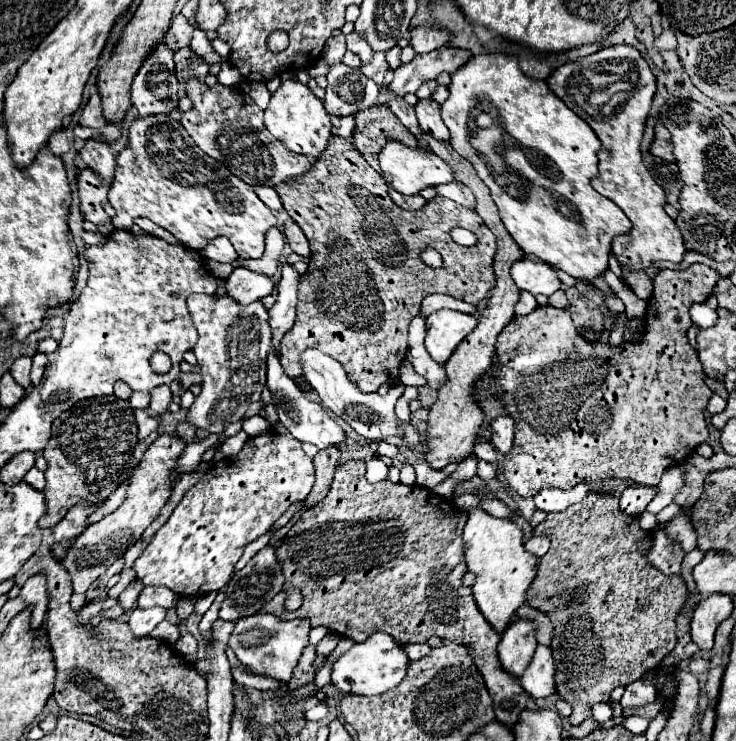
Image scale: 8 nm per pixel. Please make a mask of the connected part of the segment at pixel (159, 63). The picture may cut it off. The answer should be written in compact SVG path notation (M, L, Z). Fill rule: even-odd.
M163 42L151 50L131 84L131 104L141 116L177 110L179 84L173 52Z

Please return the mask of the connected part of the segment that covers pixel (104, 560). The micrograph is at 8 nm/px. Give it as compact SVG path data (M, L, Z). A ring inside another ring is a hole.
M161 434L143 454L143 460L135 468L133 476L129 478L129 490L125 502L111 514L107 514L103 520L91 524L85 532L81 532L71 546L67 548L65 556L59 560L59 564L67 570L71 576L73 584L73 598L71 606L79 610L85 604L85 590L93 580L97 580L117 558L125 554L129 546L133 546L143 530L157 518L159 510L165 506L169 494L171 494L171 484L169 484L169 470L177 464L177 458L181 456L185 444L179 440L175 434Z

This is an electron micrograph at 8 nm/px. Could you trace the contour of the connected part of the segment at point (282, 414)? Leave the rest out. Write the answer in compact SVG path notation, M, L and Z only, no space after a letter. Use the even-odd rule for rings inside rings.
M271 350L269 358L267 358L267 386L273 392L273 404L277 406L279 422L289 430L289 434L295 440L311 442L317 448L329 448L329 446L335 446L345 440L345 432L337 424L337 420L333 420L333 416L329 416L329 412L321 404L307 400L301 394L301 390L297 388L297 384L283 372L283 368L275 356L275 350Z

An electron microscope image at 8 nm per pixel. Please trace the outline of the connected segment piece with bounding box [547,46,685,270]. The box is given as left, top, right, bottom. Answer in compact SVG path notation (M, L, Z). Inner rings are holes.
M633 46L601 48L599 52L585 56L583 60L567 62L555 68L553 74L547 78L547 86L557 98L565 102L567 108L571 108L579 118L583 118L601 140L601 150L597 154L599 175L592 179L591 185L599 194L615 202L633 224L629 234L619 234L619 238L615 238L613 242L613 252L619 264L631 270L643 270L657 260L669 260L675 264L681 262L685 252L681 232L675 226L675 222L665 214L663 210L665 192L645 168L639 150L645 130L645 120L649 116L651 100L657 88L655 76L647 60L641 56L641 52L635 50ZM611 80L617 80L613 82L613 88L611 88ZM617 90L629 92L629 98L621 106L613 108L609 120L611 92Z

